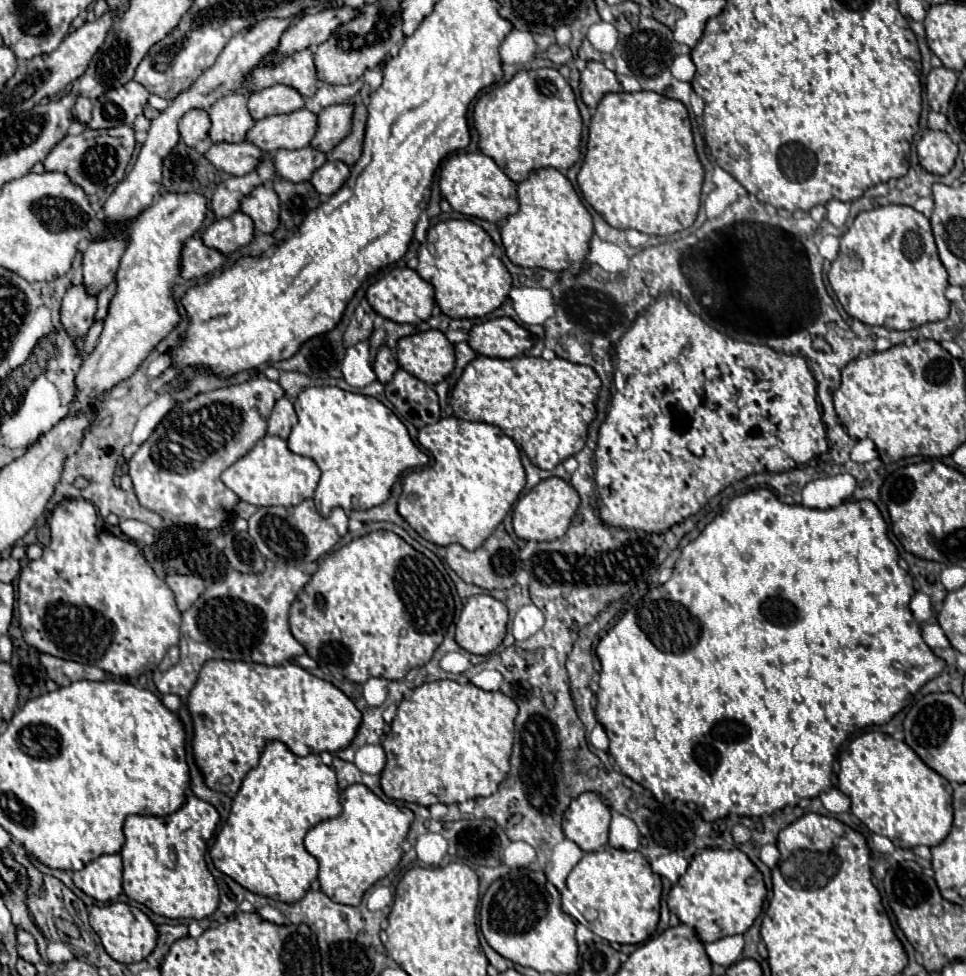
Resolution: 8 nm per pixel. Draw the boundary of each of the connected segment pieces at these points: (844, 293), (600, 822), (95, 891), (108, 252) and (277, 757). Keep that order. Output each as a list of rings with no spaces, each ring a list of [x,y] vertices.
[[[888,205],[862,211],[854,219],[854,225],[840,237],[840,253],[838,259],[832,261],[828,281],[846,313],[866,325],[880,325],[902,331],[930,321],[942,321],[950,311],[950,301],[944,297],[948,287],[948,273],[938,257],[930,221],[908,205]]]
[[[598,793],[578,795],[566,809],[562,829],[582,851],[598,851],[608,843],[610,807]]]
[[[102,855],[88,863],[84,869],[74,871],[72,881],[86,895],[108,903],[122,893],[122,857]]]
[[[112,237],[106,241],[92,241],[84,251],[84,287],[88,295],[98,295],[106,289],[116,275],[118,261],[124,253],[124,237]]]
[[[270,741],[262,751],[260,763],[242,781],[242,787],[232,801],[228,821],[216,835],[214,847],[210,849],[214,867],[256,895],[292,905],[306,895],[312,881],[318,877],[318,861],[304,849],[302,843],[306,831],[320,821],[338,817],[340,813],[340,789],[334,769],[326,767],[320,755],[298,757],[284,743]]]

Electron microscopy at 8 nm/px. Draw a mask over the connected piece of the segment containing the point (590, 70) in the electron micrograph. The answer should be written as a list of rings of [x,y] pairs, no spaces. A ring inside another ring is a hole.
[[[590,61],[588,67],[582,71],[580,91],[582,91],[582,101],[584,101],[590,109],[596,109],[596,105],[600,103],[600,99],[602,99],[606,93],[622,91],[622,85],[620,85],[620,81],[616,79],[616,73],[610,71],[610,69],[606,69],[604,63]]]

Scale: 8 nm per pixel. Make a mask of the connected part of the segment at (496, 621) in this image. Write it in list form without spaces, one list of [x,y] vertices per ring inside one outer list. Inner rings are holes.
[[[474,595],[456,623],[456,643],[474,655],[488,655],[502,643],[506,625],[508,609],[502,601],[490,595]]]

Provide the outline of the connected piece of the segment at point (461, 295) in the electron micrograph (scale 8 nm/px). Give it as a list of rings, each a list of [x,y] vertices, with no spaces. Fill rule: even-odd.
[[[448,219],[428,229],[426,245],[418,251],[418,261],[418,275],[430,277],[428,281],[436,289],[438,307],[452,319],[484,317],[498,309],[512,289],[512,277],[506,265],[494,255],[494,241],[470,219]]]

